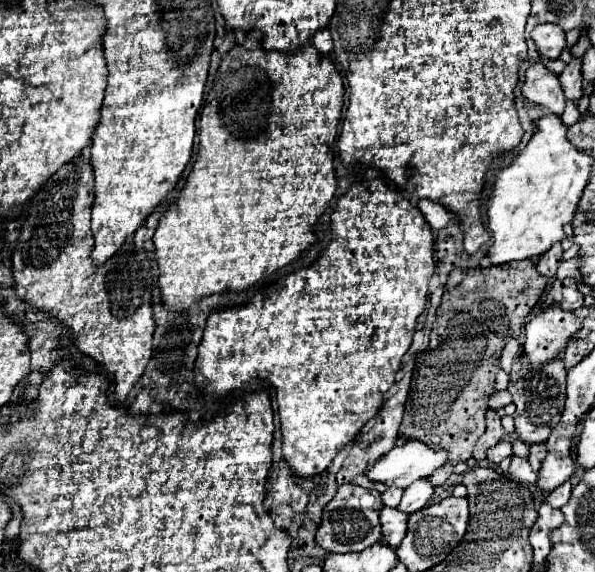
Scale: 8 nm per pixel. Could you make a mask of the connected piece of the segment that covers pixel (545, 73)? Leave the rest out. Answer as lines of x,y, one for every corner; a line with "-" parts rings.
541,58
527,68
523,96
527,98
529,112
533,110
535,104
545,104
557,116
561,116
565,110
565,94
563,94
559,76
553,74

